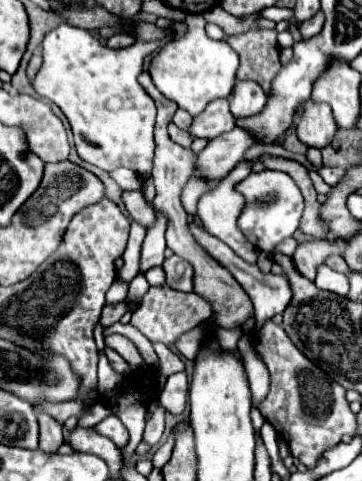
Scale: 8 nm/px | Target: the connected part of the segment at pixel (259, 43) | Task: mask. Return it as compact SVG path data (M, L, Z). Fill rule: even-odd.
M258 29L228 37L228 45L238 53L240 67L236 77L240 81L256 81L266 95L280 65L280 47L274 29Z

